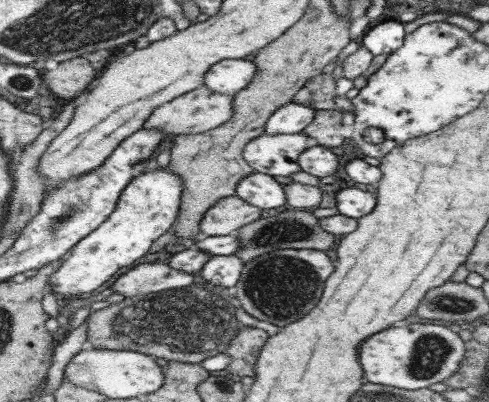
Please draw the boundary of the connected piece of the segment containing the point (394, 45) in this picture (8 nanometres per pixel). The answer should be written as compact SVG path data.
M379 22L372 27L361 42L361 46L370 50L374 56L390 55L405 44L406 30L403 22Z

